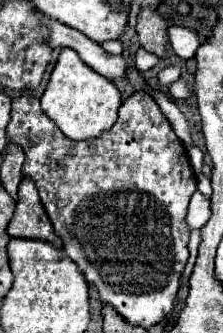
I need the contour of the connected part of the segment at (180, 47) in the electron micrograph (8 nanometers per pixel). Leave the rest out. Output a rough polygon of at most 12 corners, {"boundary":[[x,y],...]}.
{"boundary":[[173,27],[173,51],[181,59],[195,55],[199,39],[185,27]]}

